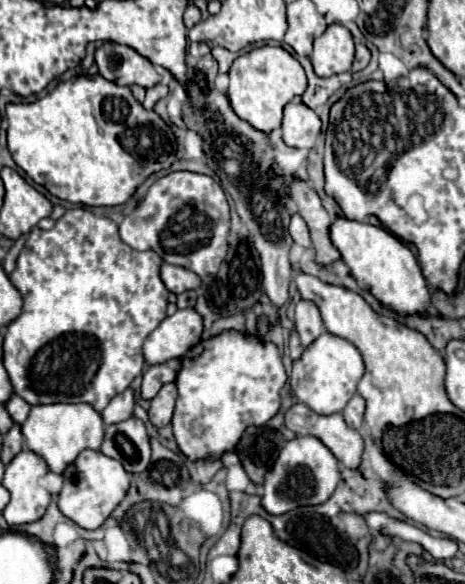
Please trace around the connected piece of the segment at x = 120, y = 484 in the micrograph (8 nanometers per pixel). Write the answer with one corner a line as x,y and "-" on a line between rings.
83,450
77,460
63,472
63,482
65,484
59,494
59,510
81,528
97,530
125,498
131,484
131,474
125,472
121,462
101,452

